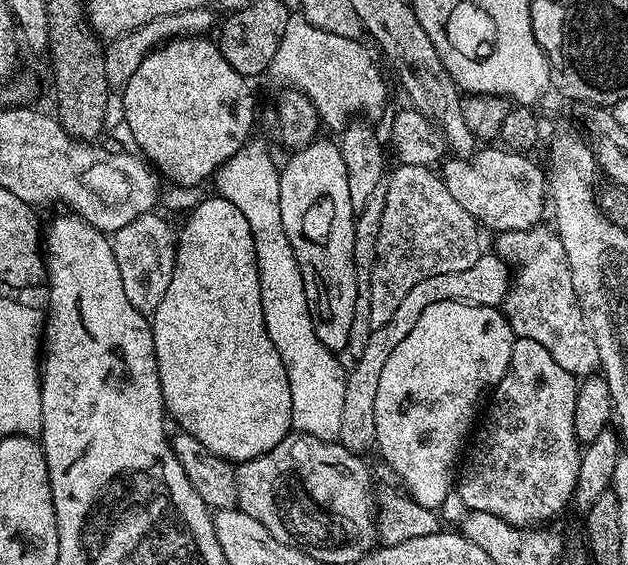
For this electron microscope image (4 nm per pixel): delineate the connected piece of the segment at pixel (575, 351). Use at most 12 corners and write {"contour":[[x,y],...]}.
{"contour":[[553,227],[497,233],[516,269],[500,308],[585,378],[600,368]]}

